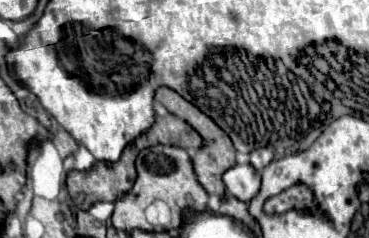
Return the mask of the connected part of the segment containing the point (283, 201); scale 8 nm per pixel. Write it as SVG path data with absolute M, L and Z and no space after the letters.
M296 184L288 190L284 190L282 194L266 200L264 204L264 210L268 214L280 214L280 212L286 212L286 210L292 210L292 208L312 208L314 206L314 198L312 198L312 192L302 186L302 184Z

